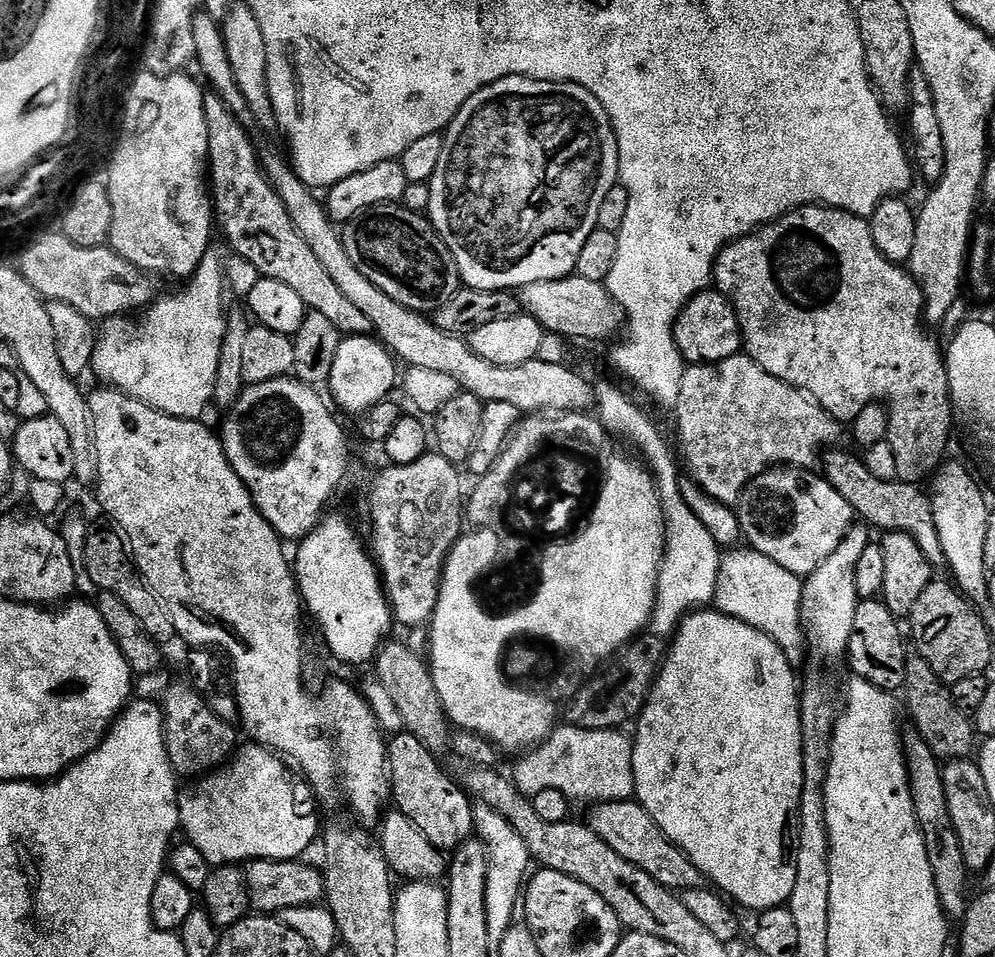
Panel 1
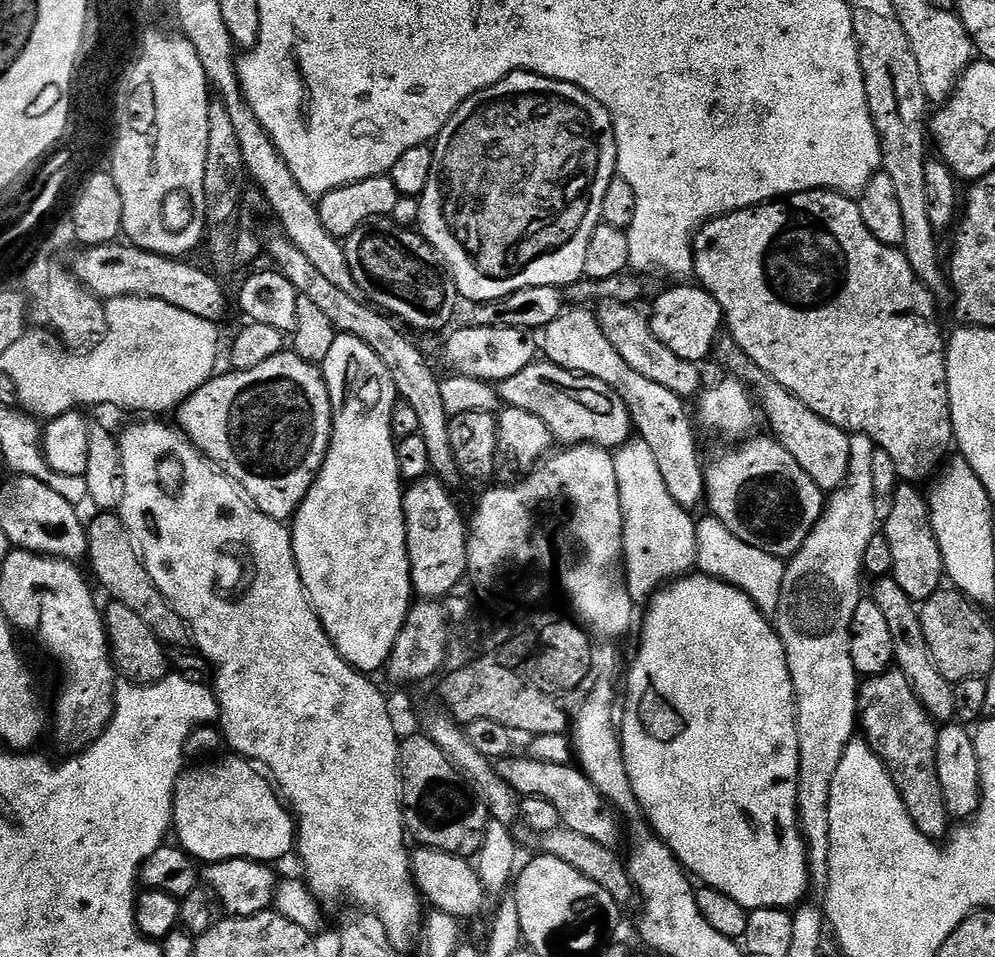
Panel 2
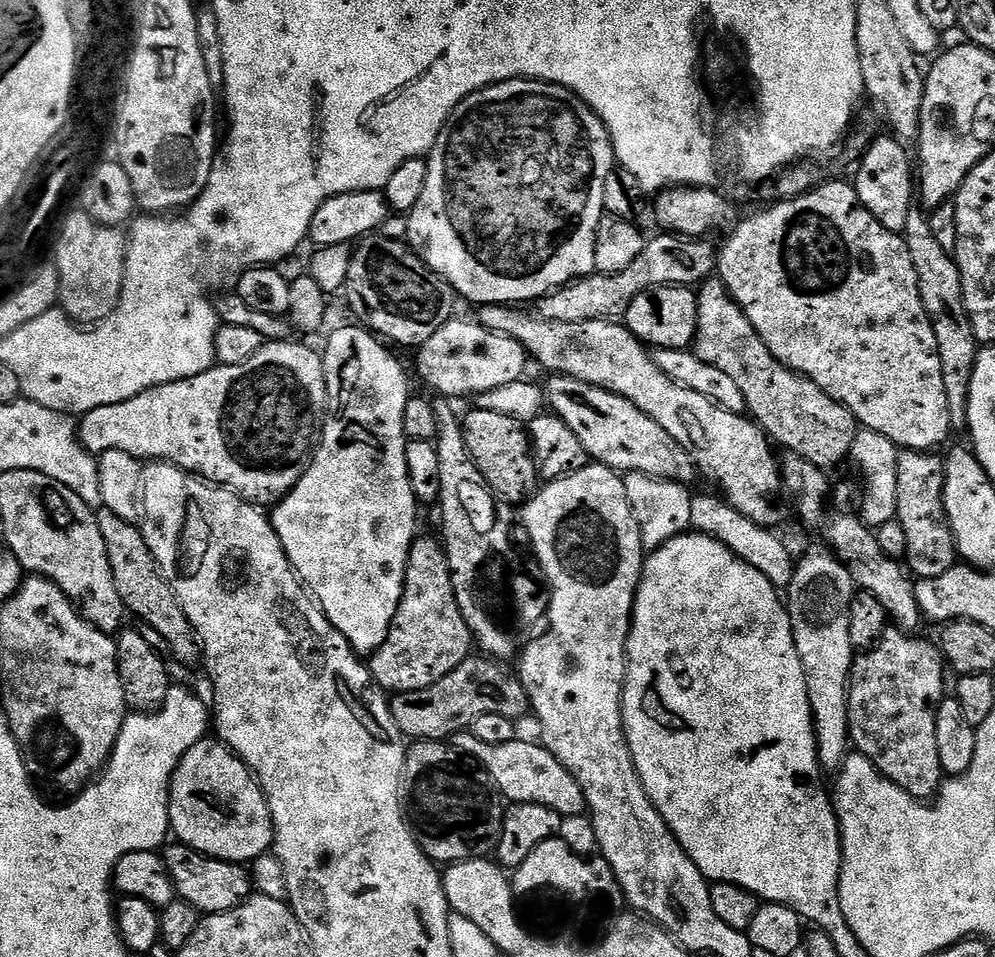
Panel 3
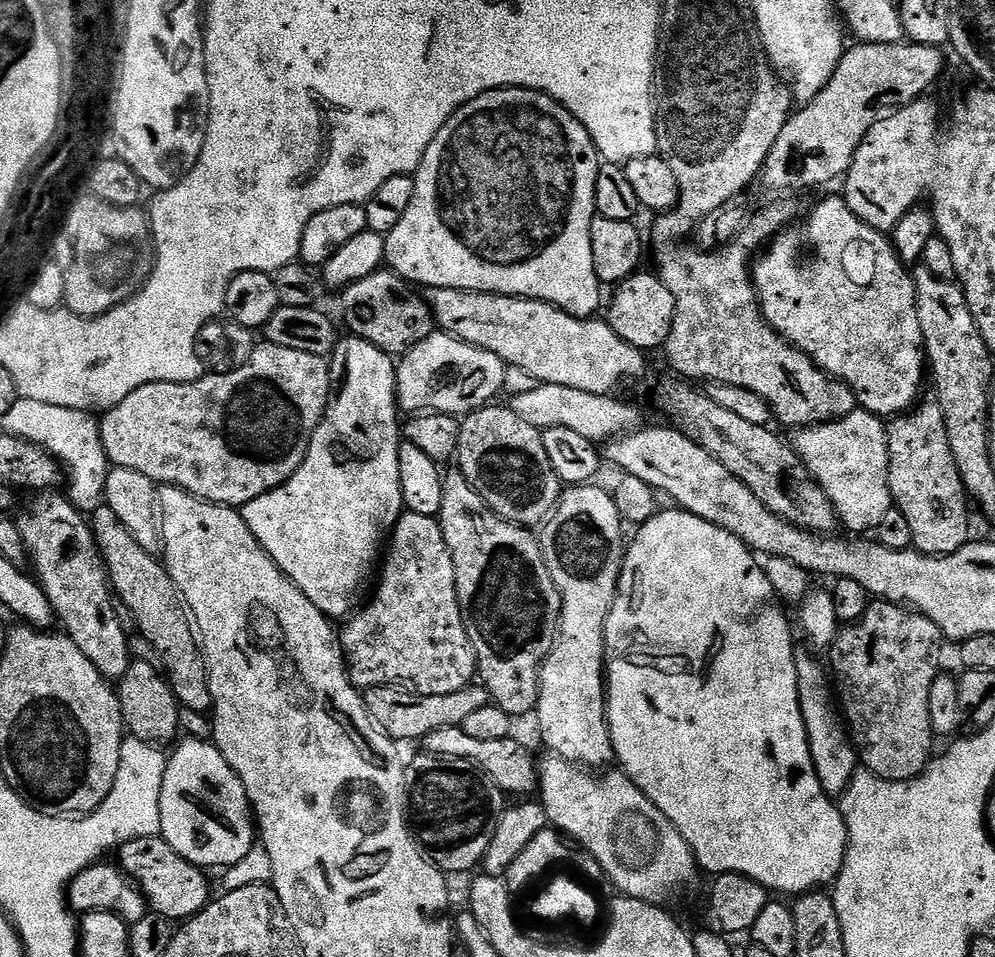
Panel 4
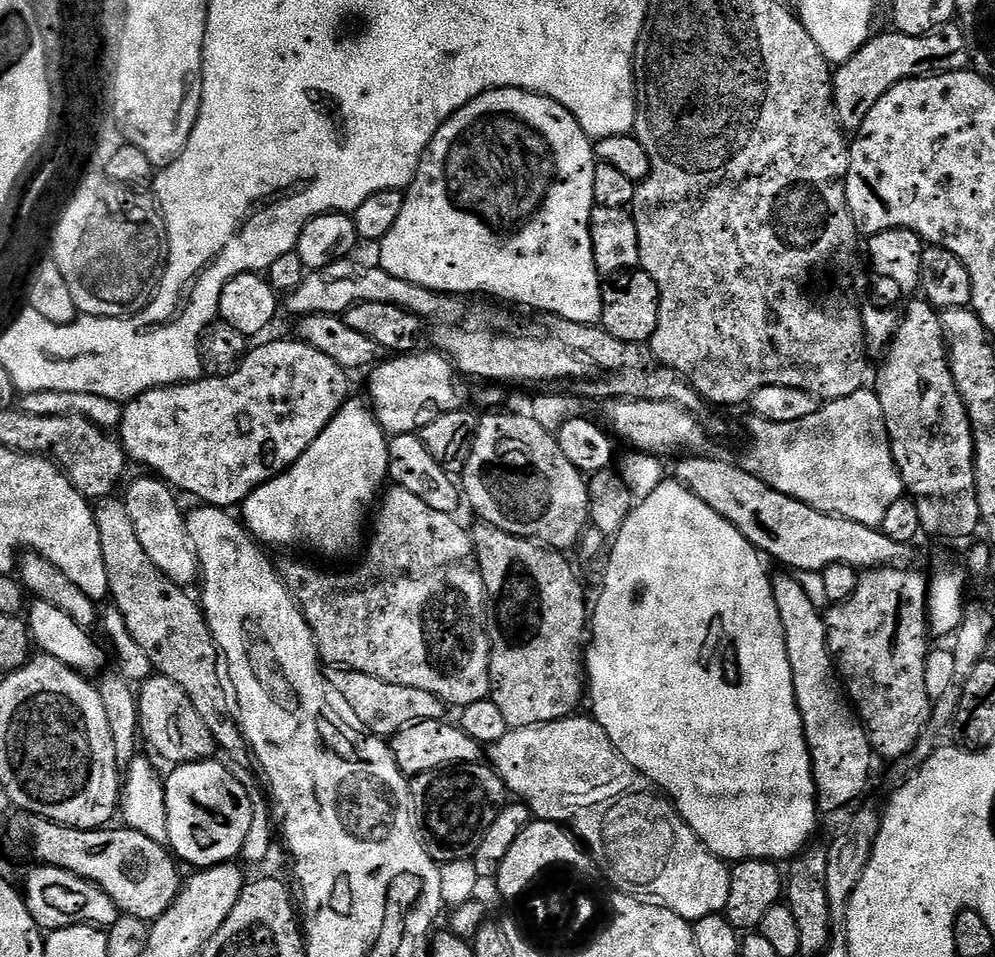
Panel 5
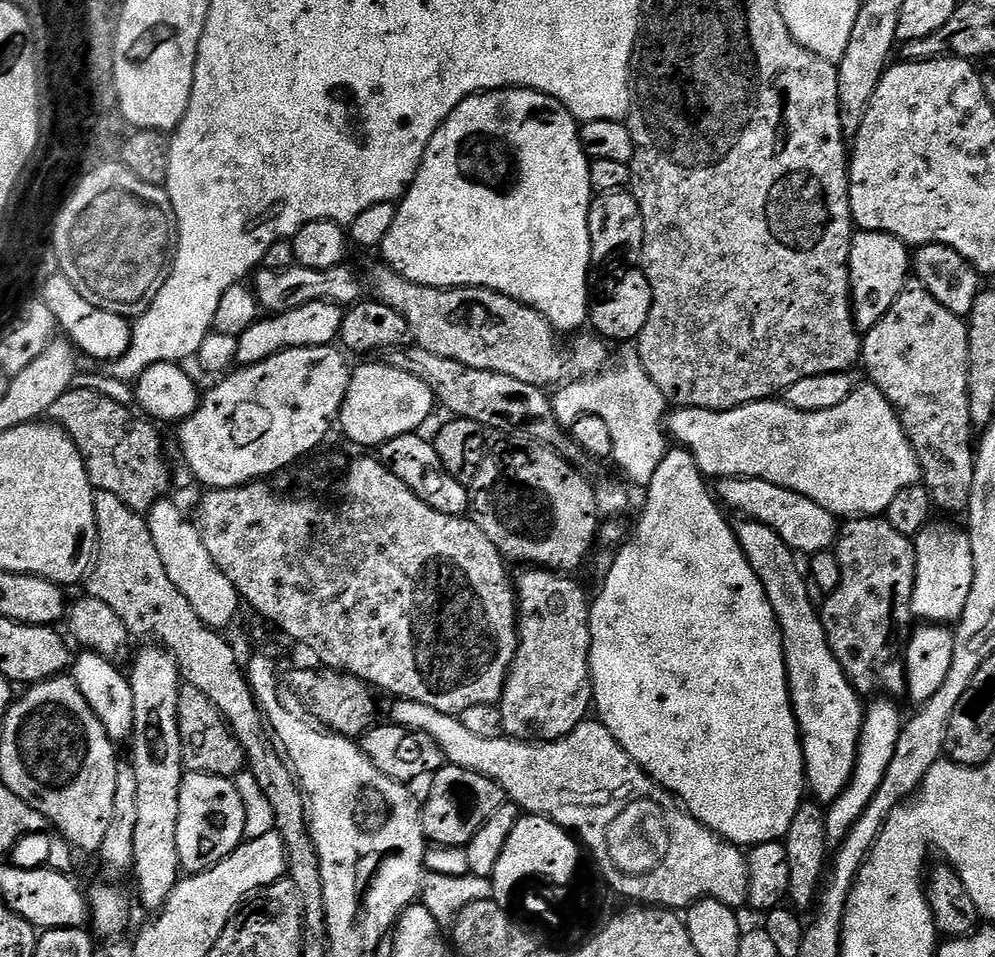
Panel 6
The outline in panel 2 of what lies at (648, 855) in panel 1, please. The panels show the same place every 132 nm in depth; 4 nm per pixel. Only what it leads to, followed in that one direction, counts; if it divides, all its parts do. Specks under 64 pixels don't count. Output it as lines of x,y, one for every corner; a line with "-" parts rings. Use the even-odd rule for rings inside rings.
519,754
499,761
500,776
520,798
533,796
542,798
558,810
563,827
577,831
585,838
593,839
610,849
617,847
616,843
622,840
622,820
612,803
603,796
590,782
590,778
579,767
572,764
555,764
532,759
531,755
-
621,824
621,828
620,828
-
621,832
621,836
620,836

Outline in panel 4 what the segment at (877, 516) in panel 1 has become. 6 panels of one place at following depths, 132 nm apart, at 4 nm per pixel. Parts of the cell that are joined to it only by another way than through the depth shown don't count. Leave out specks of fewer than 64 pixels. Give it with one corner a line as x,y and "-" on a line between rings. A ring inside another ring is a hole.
772,204
769,208
764,208
760,213
753,215
745,224
743,232
736,237
730,244
726,244
717,247
715,250
699,250
695,252
692,248
672,248
669,252
660,252
656,256
656,260
660,263
660,269
658,269
658,275
661,282
664,283
670,290
670,294
674,294
676,299
676,314
674,316
674,326
672,327
672,333
668,339
666,345
666,353
668,352
668,360
677,368
681,377
687,378
692,382
700,382
696,380
708,380
712,384
729,384
730,386
738,386
739,388
745,388
746,390
754,390
754,394
758,394
758,398
762,398
772,408
772,413
777,421
781,420
786,427
792,428
791,430
799,430
802,428
812,428
815,424
828,424
831,420
841,420
851,414
851,412
857,411
858,401
856,398
856,392
848,385
843,384
840,380
833,380
827,372
824,372
818,365
815,364
809,356
802,351
801,348
795,348
791,342
785,340
784,337
779,336
774,329
768,325
768,320
764,317
764,313
760,306
760,298
756,293
756,285
754,283
754,255
752,251
755,248
763,249
765,245
776,239
785,228
789,227
797,219
796,208
792,204

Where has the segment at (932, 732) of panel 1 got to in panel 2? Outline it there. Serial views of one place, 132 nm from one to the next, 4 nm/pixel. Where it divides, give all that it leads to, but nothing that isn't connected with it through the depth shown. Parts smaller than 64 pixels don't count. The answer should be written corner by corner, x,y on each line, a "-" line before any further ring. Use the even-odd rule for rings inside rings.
880,578
875,584
874,599
876,605
886,614
886,622
890,622
890,634
896,643
895,663
899,671
906,674
919,700
923,702
924,708
934,720
951,721
956,716
955,687
949,680
942,678
933,655
928,652
926,634
922,632
920,625
920,613
914,607
913,600
908,597
906,590
902,590
902,586
898,586
895,578

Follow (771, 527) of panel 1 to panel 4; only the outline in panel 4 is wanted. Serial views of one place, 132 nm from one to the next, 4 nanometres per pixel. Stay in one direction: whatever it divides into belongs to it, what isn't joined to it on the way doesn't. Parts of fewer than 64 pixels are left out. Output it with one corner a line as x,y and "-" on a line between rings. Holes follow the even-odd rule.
428,288
426,299
439,331
451,332
467,344
498,354
505,365
521,368
526,375
533,376
533,381
542,384
570,386
574,390
610,396
623,380
636,380
648,368
644,357
647,355
622,342
600,318
579,320
541,300
457,288

